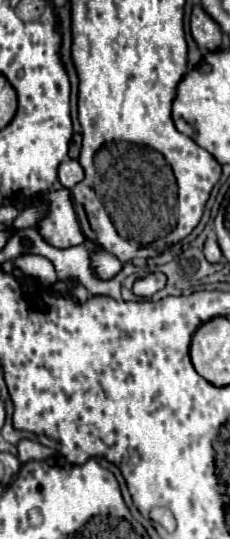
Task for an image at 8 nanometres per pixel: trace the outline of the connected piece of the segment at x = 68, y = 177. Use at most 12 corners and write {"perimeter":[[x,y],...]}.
{"perimeter":[[66,158],[60,164],[58,180],[72,190],[84,170],[78,160]]}

